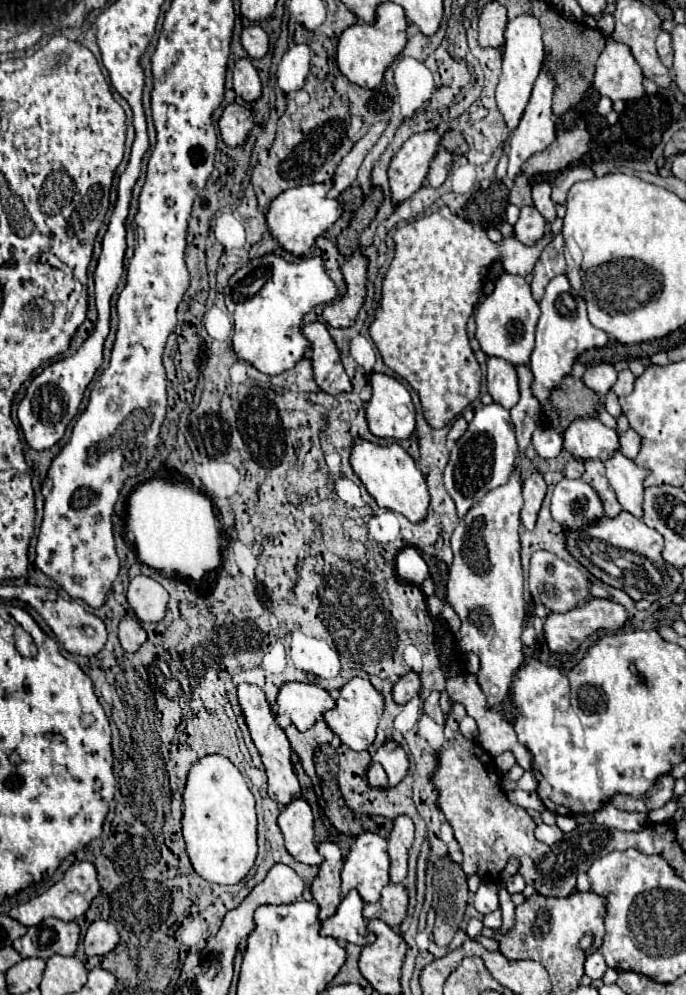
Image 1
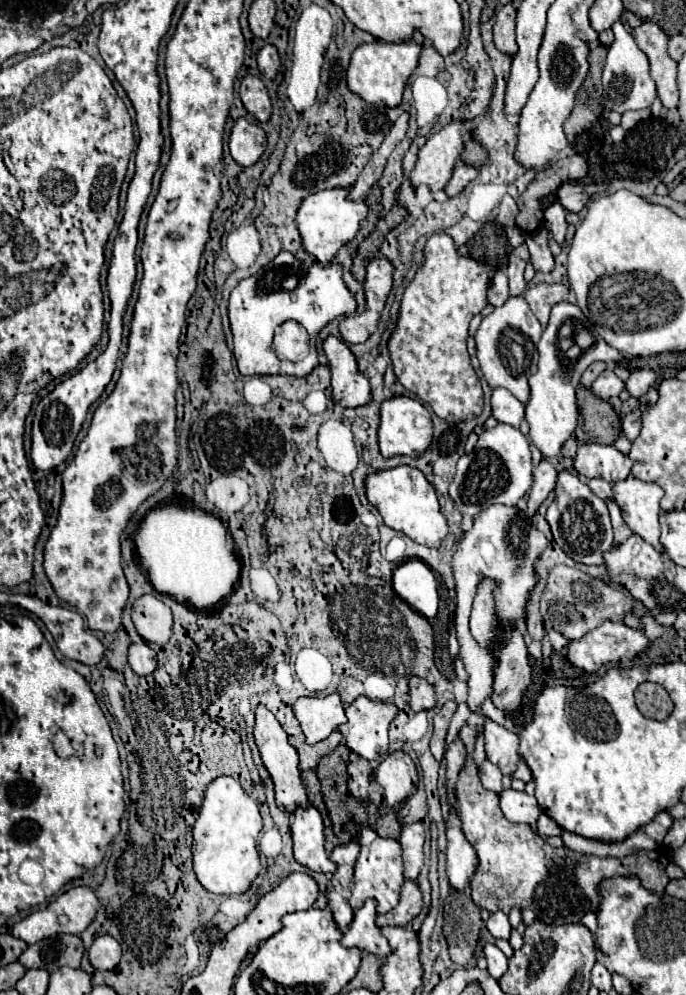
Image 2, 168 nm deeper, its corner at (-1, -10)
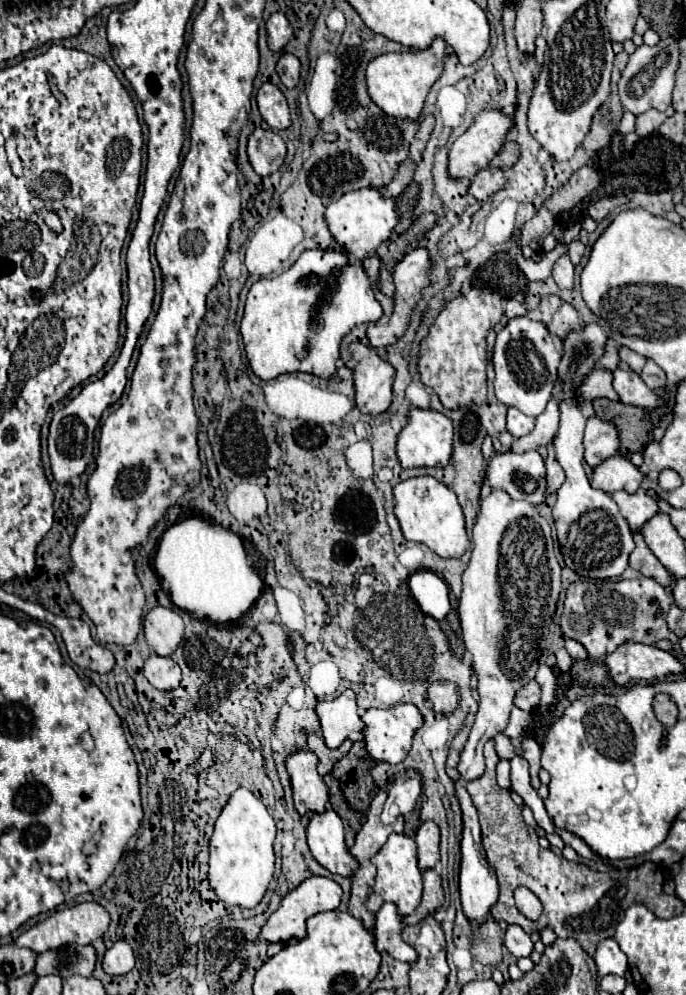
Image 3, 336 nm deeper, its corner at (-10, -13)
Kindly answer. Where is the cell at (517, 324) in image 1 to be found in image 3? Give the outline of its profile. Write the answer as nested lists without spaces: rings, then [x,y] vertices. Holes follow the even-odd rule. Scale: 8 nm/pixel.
[[[513,318],[509,324],[497,334],[497,344],[493,352],[493,364],[495,364],[495,396],[505,404],[521,410],[527,416],[537,418],[551,394],[553,384],[557,380],[557,366],[561,362],[561,354],[557,352],[551,334],[541,322],[523,318]]]

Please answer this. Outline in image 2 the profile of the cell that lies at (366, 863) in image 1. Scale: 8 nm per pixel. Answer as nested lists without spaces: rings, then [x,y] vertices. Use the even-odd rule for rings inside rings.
[[[376,837],[370,845],[362,845],[360,855],[354,865],[354,888],[348,903],[353,909],[359,909],[367,899],[376,899],[378,913],[388,913],[400,897],[400,887],[404,883],[402,877],[402,849],[394,839]]]

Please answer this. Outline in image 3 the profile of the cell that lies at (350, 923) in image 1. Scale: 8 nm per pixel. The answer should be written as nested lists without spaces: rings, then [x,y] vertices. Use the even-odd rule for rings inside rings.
[[[383,904],[383,908],[377,912],[375,918],[377,918],[377,922],[375,922],[377,950],[389,952],[393,958],[413,964],[417,960],[417,952],[401,938],[403,922],[397,914],[395,904]]]

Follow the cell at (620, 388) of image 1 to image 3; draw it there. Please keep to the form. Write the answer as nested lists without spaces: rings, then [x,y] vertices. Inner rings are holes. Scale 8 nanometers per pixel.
[[[647,360],[647,364],[645,364],[645,368],[643,368],[643,372],[641,372],[641,378],[643,378],[643,382],[651,388],[651,390],[663,390],[665,388],[665,382],[667,382],[667,378],[665,378],[665,372],[653,362],[653,360]]]

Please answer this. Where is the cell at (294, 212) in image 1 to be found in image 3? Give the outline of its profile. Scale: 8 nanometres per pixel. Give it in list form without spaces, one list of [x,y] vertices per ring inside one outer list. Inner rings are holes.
[[[363,188],[355,192],[347,192],[341,196],[337,202],[327,206],[327,224],[335,240],[347,250],[349,260],[361,262],[365,260],[371,252],[375,252],[383,242],[387,242],[399,224],[399,214],[397,214],[397,200],[395,198],[385,198],[379,190],[375,188]]]

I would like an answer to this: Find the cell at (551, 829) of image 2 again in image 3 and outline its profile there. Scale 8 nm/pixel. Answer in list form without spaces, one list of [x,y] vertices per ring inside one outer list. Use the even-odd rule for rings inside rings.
[[[515,756],[511,760],[511,790],[515,790],[525,804],[531,808],[537,824],[547,832],[553,834],[555,832],[555,824],[553,820],[547,816],[547,810],[543,806],[543,800],[539,798],[537,790],[531,786],[531,776],[529,776],[529,762],[523,756]]]

